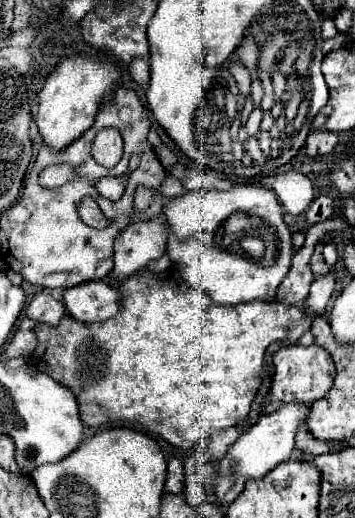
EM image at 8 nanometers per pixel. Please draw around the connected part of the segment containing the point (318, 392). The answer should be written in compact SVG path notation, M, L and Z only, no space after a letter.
M318 344L282 346L278 352L272 354L272 362L274 362L274 376L272 376L270 394L268 394L268 400L262 408L262 414L276 412L284 404L300 402L300 404L308 406L308 402L312 404L314 400L324 398L326 392L332 388L332 382L336 376L336 368L334 368L334 361L330 352Z

